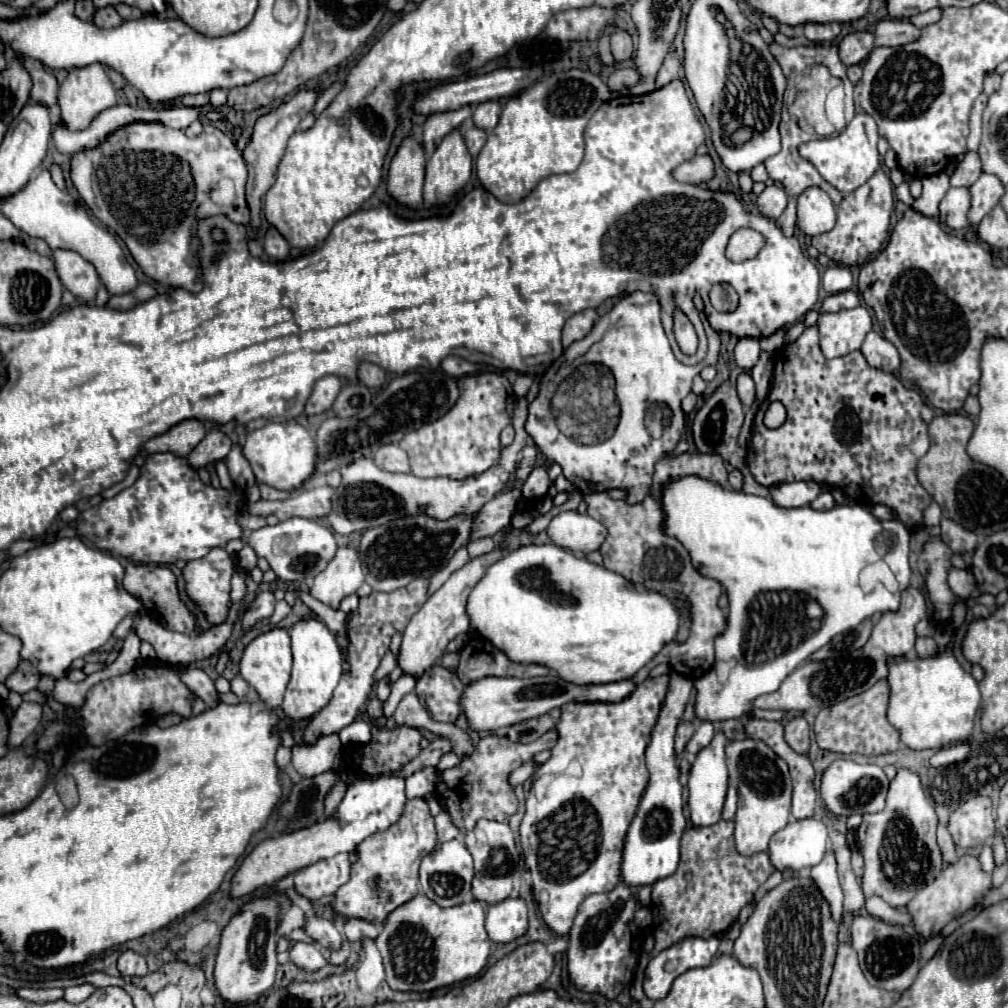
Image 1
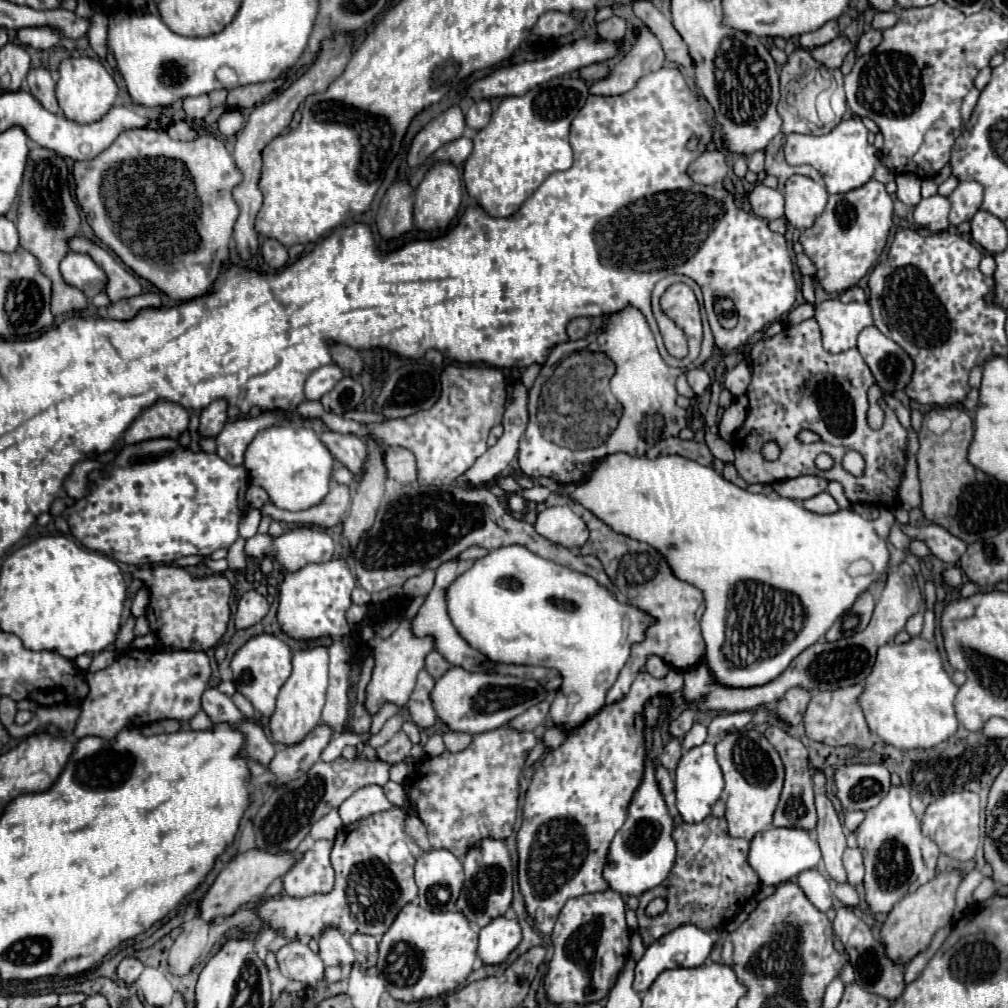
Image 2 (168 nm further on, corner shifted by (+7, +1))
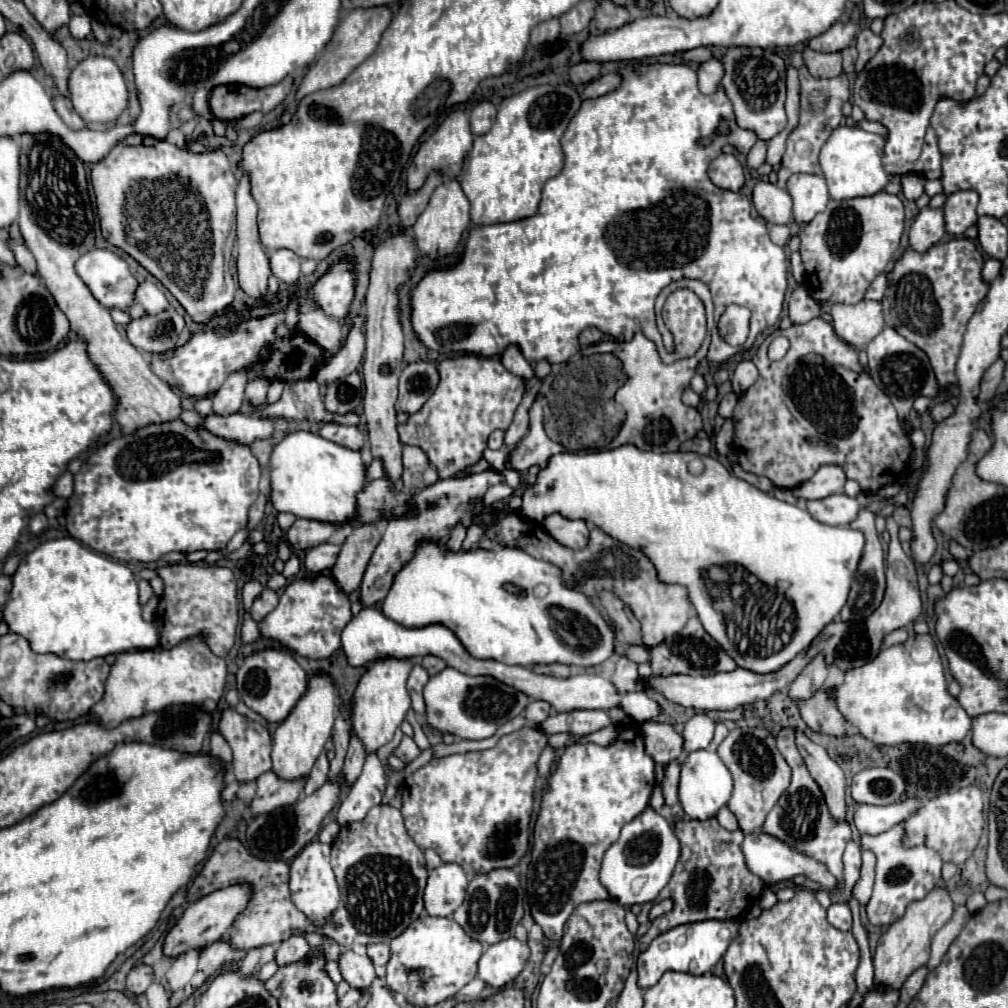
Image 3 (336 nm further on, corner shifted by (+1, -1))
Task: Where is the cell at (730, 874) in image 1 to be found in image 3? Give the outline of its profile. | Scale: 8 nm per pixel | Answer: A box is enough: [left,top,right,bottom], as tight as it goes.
[638,818,764,946]

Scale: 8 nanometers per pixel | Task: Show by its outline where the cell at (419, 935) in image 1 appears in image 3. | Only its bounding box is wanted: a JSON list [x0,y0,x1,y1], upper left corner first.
[386,918,484,1006]

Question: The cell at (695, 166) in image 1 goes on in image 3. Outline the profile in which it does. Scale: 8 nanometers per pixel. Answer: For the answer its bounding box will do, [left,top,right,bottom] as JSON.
[708,154,744,192]

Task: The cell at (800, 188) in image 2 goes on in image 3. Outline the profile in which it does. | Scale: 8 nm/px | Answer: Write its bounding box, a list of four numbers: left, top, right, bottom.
[788,174,830,224]

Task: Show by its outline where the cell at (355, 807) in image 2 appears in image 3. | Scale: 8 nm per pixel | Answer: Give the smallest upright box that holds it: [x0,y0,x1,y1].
[336,754,386,826]

